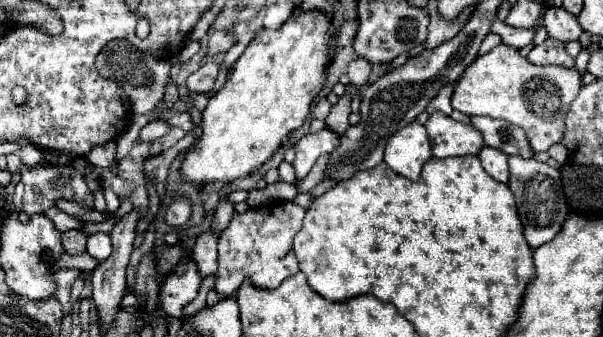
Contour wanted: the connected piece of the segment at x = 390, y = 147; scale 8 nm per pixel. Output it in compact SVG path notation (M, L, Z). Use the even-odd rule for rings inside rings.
M409 123L397 131L385 147L385 163L407 179L417 179L423 163L431 157L431 143L421 123Z

